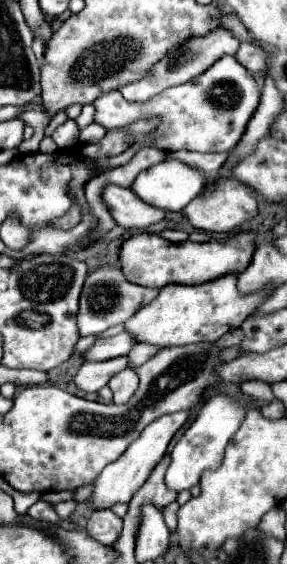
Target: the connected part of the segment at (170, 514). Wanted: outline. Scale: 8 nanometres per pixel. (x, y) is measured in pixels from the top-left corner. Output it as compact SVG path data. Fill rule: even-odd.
M172 502L172 504L168 504L168 506L164 508L164 518L166 518L166 522L168 522L170 532L176 532L176 512L178 512L178 508L180 508L178 502Z

